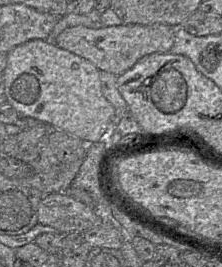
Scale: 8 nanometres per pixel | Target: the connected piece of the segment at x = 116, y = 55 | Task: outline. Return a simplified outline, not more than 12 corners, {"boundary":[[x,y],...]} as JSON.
{"boundary":[[120,24],[63,30],[54,44],[119,76],[169,52],[176,28]]}

